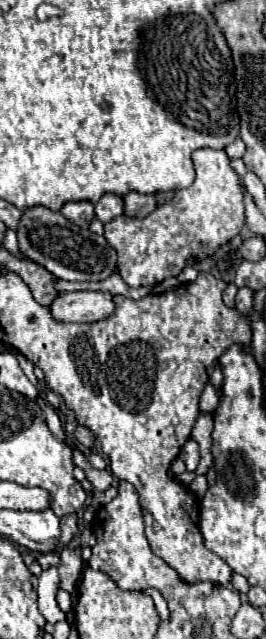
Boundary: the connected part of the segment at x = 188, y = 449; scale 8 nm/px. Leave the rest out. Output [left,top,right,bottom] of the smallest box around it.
[179,439,199,471]

